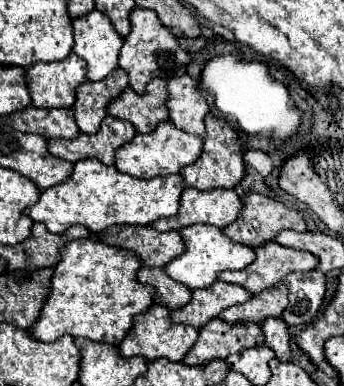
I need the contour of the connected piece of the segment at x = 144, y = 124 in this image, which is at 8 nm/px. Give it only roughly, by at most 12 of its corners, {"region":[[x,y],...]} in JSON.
{"region":[[151,79],[143,95],[129,87],[107,115],[151,133],[169,117],[167,81]]}

